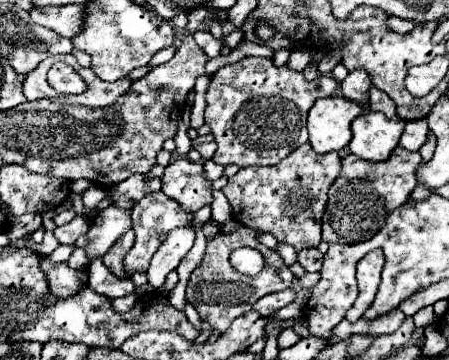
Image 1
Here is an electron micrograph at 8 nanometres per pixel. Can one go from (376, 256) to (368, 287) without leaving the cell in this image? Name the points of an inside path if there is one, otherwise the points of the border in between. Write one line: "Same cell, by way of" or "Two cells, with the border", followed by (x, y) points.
Same cell, by way of (367, 272)

